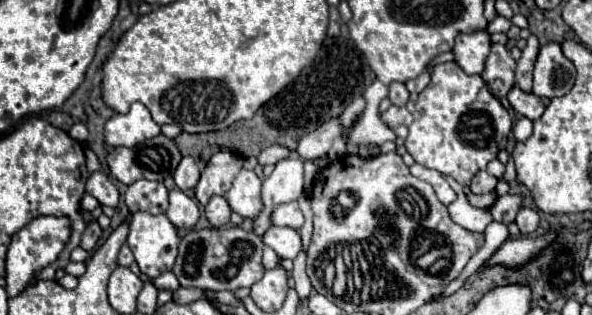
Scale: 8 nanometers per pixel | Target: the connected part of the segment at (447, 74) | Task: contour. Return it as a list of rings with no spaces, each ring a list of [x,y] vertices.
[[[457,63],[435,65],[429,85],[419,93],[413,117],[415,117],[415,121],[409,125],[409,135],[405,139],[407,151],[413,155],[413,159],[417,163],[421,163],[429,169],[435,169],[439,173],[451,175],[461,185],[469,185],[473,175],[477,171],[485,169],[487,163],[491,159],[495,159],[501,149],[505,149],[507,137],[509,137],[509,131],[513,125],[509,111],[499,103],[499,99],[495,99],[489,93],[481,75],[465,75]]]

